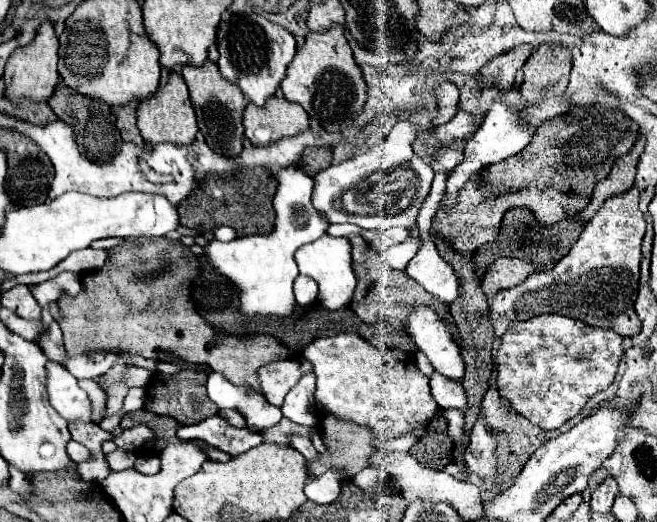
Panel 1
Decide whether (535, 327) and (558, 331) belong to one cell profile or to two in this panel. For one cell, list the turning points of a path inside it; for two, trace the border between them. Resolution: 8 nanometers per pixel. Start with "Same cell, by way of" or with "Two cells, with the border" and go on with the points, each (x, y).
Same cell, by way of (546, 326)

